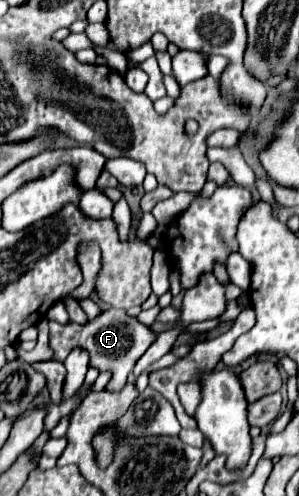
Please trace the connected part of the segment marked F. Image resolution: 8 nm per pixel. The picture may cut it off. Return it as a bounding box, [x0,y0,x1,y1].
[50,308,158,392]

